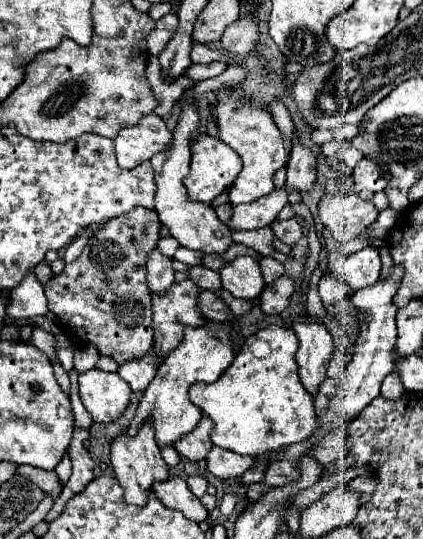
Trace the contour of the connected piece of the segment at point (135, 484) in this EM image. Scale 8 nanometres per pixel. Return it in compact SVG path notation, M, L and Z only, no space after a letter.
M150 423L142 425L142 429L138 431L138 435L134 439L130 439L126 433L118 435L114 445L112 445L110 459L112 459L116 479L124 487L124 501L130 505L144 507L148 501L148 491L152 489L152 485L168 479L168 465L160 457L160 449L154 441L154 429Z

